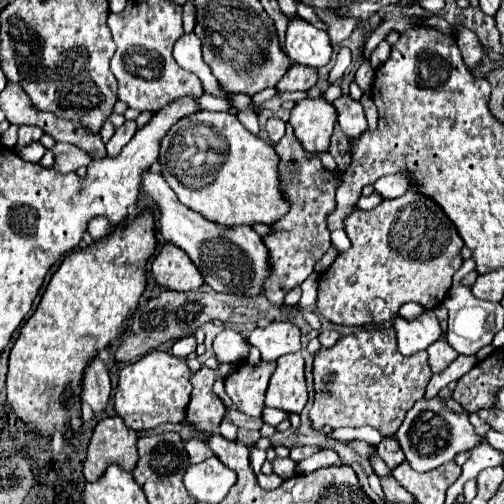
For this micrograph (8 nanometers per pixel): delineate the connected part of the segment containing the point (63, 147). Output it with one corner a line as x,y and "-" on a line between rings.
58,142
54,148
54,168
58,172
76,172
80,166
88,166
92,162
92,156
88,156
88,152
72,146
72,144
62,144

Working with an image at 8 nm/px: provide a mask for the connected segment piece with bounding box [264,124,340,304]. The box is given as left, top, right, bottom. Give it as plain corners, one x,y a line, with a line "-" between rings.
286,126
284,138
274,146
276,154
280,156
280,186
282,192
290,200
290,210
284,218
272,224
272,234
264,238
264,244
270,250
272,262
272,276
264,282
266,298
274,304
282,304
284,296
294,288
300,286
314,270
314,264
324,256
330,248
330,232
326,228
326,216
336,208
334,192
340,182
324,170
320,160
308,154
302,144
296,140
292,126

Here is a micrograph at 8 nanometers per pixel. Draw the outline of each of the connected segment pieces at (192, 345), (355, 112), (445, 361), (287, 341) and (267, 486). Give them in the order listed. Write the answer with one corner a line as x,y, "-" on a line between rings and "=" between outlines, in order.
184,336
180,338
174,346
172,346
172,354
178,358
186,358
188,354
192,354
196,350
196,338
194,336
=
340,96
332,104
338,112
338,124
348,138
358,138
368,128
360,102
352,100
350,96
=
442,337
427,348
427,353
428,362
433,374
443,371
458,356
458,353
=
272,322
266,328
256,328
250,334
248,342
260,350
262,360
278,360
284,354
290,354
290,352
298,352
300,350
300,330
294,324
290,324
290,322
=
272,473
270,475
260,474
257,476
257,481
258,481
258,484
260,485
260,487
265,490
276,489
283,482
283,480
274,473

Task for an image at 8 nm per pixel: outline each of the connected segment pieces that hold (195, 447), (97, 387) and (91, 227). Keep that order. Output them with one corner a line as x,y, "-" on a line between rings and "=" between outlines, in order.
192,438
192,440
188,440
188,442
186,442
186,452
188,452
190,464
204,462
206,458
214,456
214,452
210,450
210,446
208,446
204,440
198,440
198,438
=
94,358
92,364
88,364
88,370
84,370
84,388
82,388
82,400
90,404
94,412
102,412
110,400
110,376
100,358
=
96,218
96,220
88,222
88,234
94,240
102,240
104,236
108,236
108,232
110,232
110,224
104,218

